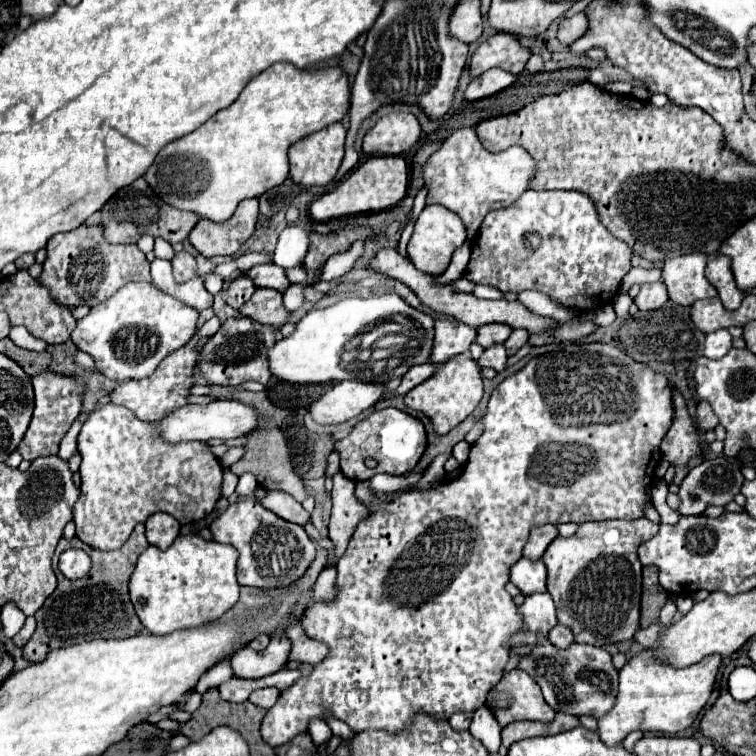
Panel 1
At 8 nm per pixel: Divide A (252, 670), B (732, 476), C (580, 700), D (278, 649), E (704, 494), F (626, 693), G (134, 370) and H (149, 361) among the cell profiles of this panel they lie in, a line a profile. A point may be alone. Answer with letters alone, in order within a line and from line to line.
A D
B E
C
F
G H

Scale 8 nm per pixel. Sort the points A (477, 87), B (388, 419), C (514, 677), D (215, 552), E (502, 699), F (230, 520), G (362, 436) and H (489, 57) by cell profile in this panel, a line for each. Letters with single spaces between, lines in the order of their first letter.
A
B G
C E
D
F
H

